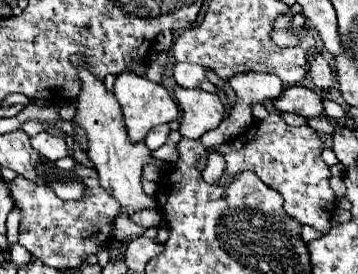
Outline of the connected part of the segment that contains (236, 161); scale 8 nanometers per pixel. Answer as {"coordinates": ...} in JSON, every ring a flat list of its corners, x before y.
{"coordinates":[[269,114,263,122,255,122,251,128,239,134,239,138,223,144,219,152,227,160,227,168,219,184,227,184,237,172,251,170,267,186,283,196,287,214,297,218,301,224,317,228,323,234,331,228,329,220,335,210,335,194,329,186,329,166,321,160,323,142,313,128,289,126,281,116]]}

